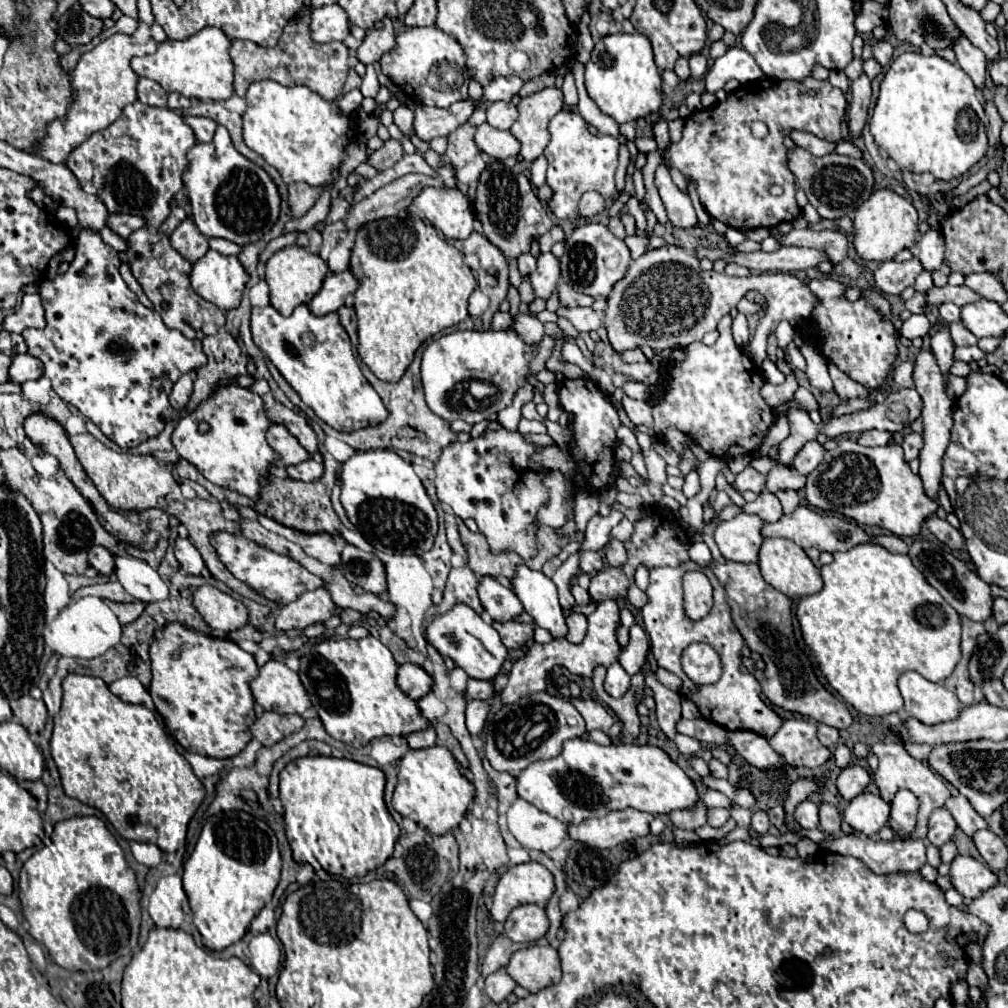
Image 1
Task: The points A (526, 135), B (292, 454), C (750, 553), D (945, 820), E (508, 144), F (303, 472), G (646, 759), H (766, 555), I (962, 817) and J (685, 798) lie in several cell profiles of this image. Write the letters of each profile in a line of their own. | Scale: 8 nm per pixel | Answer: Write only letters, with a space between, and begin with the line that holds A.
A
B
C
D
E
F
G J
H
I

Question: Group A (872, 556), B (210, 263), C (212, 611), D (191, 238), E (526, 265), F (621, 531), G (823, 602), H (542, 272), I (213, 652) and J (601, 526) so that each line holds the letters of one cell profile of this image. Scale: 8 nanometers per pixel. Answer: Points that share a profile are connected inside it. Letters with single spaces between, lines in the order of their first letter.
A G
B
C
D
E
F
H
I
J

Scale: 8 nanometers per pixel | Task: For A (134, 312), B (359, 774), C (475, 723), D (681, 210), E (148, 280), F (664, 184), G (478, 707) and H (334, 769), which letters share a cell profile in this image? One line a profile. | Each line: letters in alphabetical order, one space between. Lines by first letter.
A
B H
C G
D F
E

